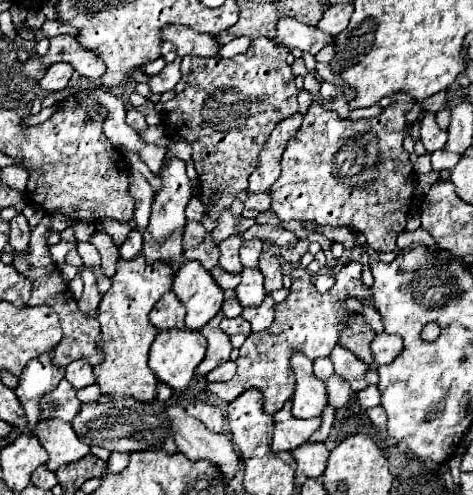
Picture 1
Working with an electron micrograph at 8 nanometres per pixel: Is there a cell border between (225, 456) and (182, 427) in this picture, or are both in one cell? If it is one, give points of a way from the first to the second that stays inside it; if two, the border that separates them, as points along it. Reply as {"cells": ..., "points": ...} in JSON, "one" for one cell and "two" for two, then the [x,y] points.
{"cells":"one","points":[[211,453]]}

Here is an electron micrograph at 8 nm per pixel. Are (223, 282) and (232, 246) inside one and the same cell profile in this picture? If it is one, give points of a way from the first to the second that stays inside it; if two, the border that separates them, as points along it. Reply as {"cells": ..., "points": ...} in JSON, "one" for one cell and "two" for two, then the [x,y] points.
{"cells":"two","points":[[219,265],[230,274],[240,275]]}

